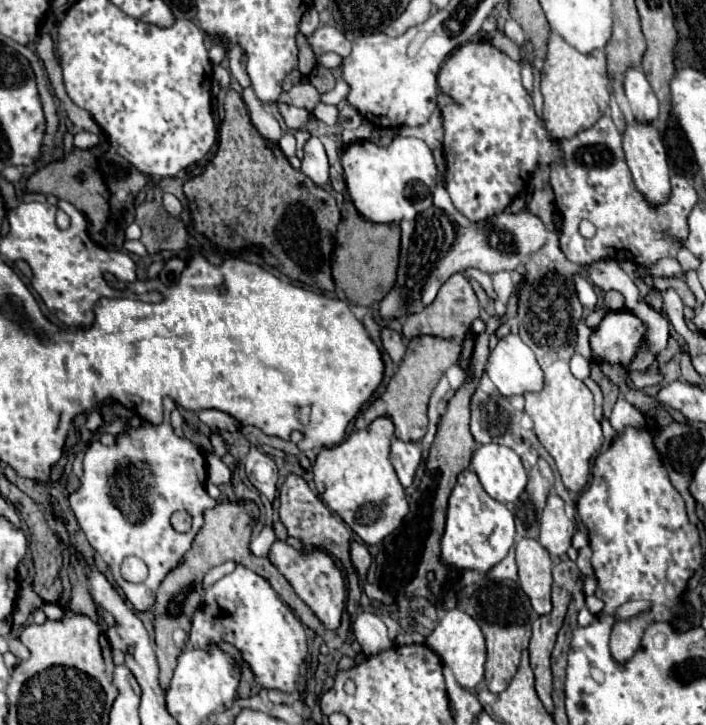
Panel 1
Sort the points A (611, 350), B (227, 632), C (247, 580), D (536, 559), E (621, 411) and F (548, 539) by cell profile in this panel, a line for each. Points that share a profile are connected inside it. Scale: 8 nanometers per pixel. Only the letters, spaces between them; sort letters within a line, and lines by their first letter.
A
B C
D
E
F

